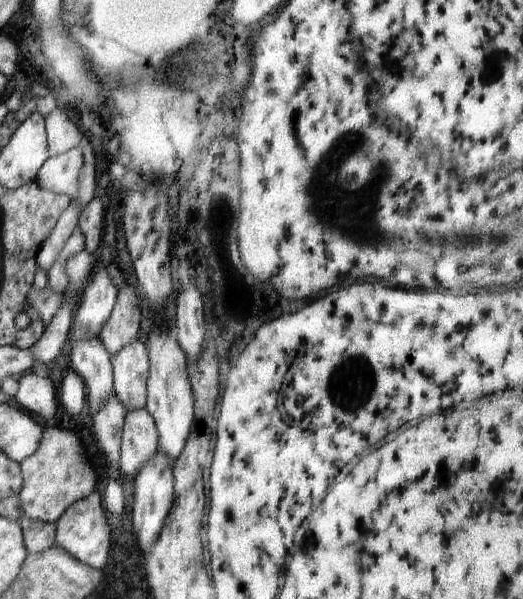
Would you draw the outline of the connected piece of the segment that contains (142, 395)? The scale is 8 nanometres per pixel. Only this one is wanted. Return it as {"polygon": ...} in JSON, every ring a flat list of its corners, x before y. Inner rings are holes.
{"polygon":[[139,339,124,345,112,358,113,394,125,406,127,412,145,406,147,401,147,380,149,377,149,354,147,346]]}

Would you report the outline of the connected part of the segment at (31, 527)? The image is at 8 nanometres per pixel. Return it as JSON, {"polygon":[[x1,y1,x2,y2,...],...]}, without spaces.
{"polygon":[[22,517,19,520,25,549,30,554,38,554,52,548,55,542,55,523]]}

